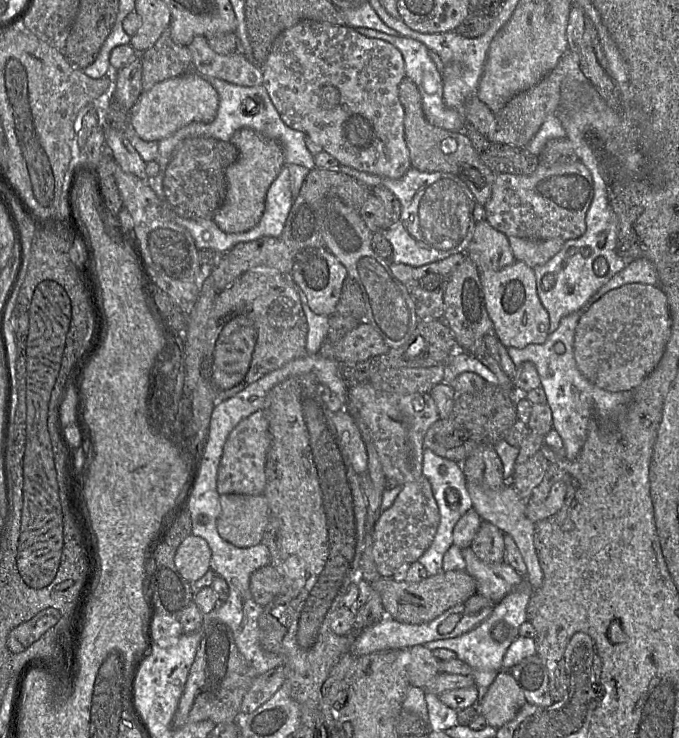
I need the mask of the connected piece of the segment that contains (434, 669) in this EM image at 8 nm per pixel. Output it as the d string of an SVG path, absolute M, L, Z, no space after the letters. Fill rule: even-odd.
M415 645L408 649L407 675L411 686L424 688L439 670L438 660L424 645Z

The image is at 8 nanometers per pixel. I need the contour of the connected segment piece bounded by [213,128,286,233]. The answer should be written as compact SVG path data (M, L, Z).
M249 128L237 130L230 143L239 151L238 159L225 171L227 194L224 204L215 213L213 220L226 233L242 233L255 227L264 212L268 189L286 166L282 145Z

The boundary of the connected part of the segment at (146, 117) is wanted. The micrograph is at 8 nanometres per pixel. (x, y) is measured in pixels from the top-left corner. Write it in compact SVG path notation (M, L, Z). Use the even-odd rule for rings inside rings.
M188 72L155 84L139 96L130 111L130 129L147 142L159 142L178 129L193 123L210 123L217 114L219 96L214 87L197 72Z

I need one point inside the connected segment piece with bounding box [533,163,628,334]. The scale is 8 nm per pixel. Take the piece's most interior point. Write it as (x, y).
(576, 282)

